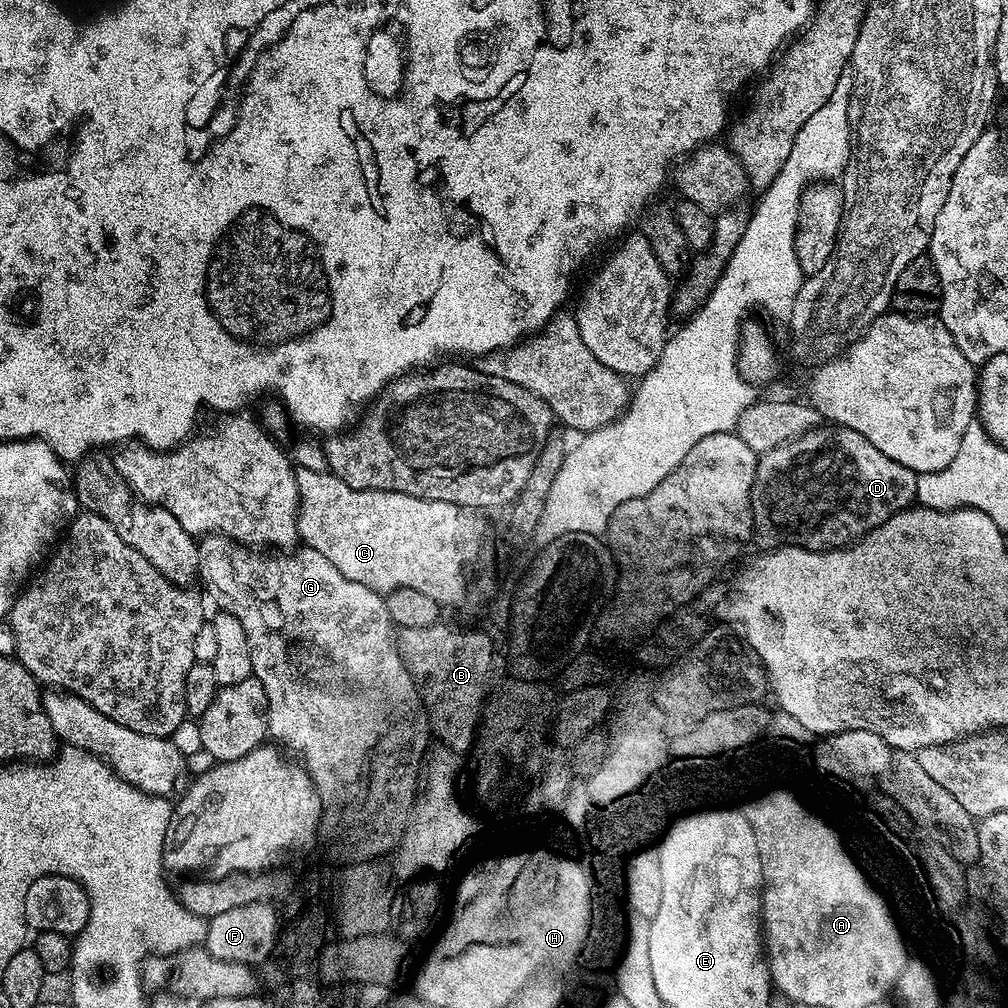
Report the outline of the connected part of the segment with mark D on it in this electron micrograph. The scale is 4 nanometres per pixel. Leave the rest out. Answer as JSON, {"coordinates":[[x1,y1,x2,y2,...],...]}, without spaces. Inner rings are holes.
{"coordinates":[[817,426,759,453,752,518,757,529,777,528,804,536,803,543,815,552,847,548,894,513,913,507,917,475,882,454,858,430]]}

